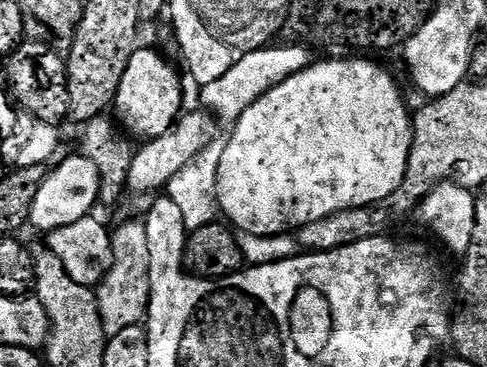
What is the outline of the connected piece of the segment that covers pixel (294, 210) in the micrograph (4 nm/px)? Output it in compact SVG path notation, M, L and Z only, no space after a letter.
M351 55L348 61L319 61L316 60L308 69L302 69L280 85L273 86L265 95L261 95L244 111L230 130L231 138L226 138L221 165L217 167L217 185L215 187L215 200L220 214L228 217L226 220L240 234L252 233L258 237L278 237L288 231L298 230L300 225L308 225L317 219L325 219L334 213L346 209L356 209L377 203L393 191L401 187L401 179L405 179L405 171L409 163L411 150L411 130L413 128L412 110L407 110L403 102L403 93L395 82L395 77L387 69L382 69L375 61L366 61L366 56Z

